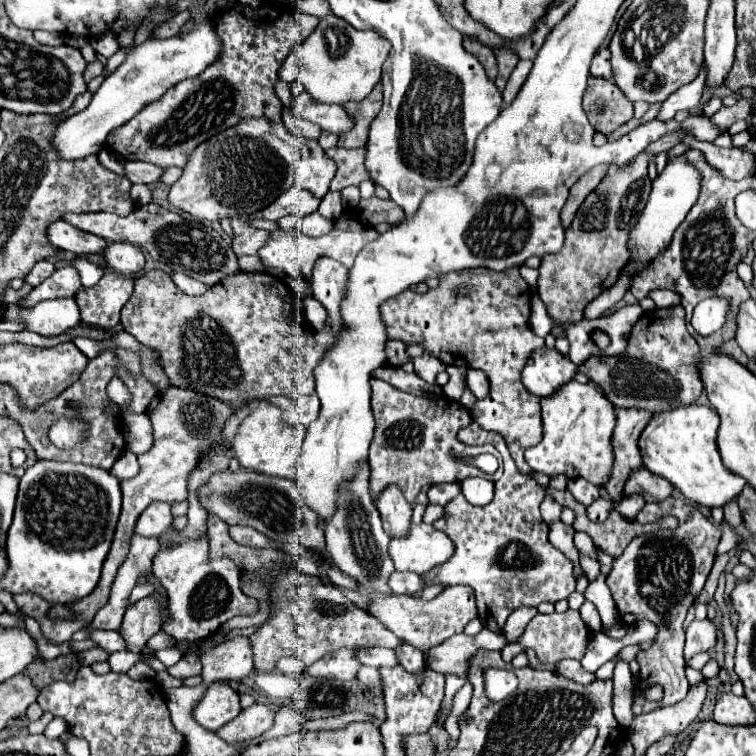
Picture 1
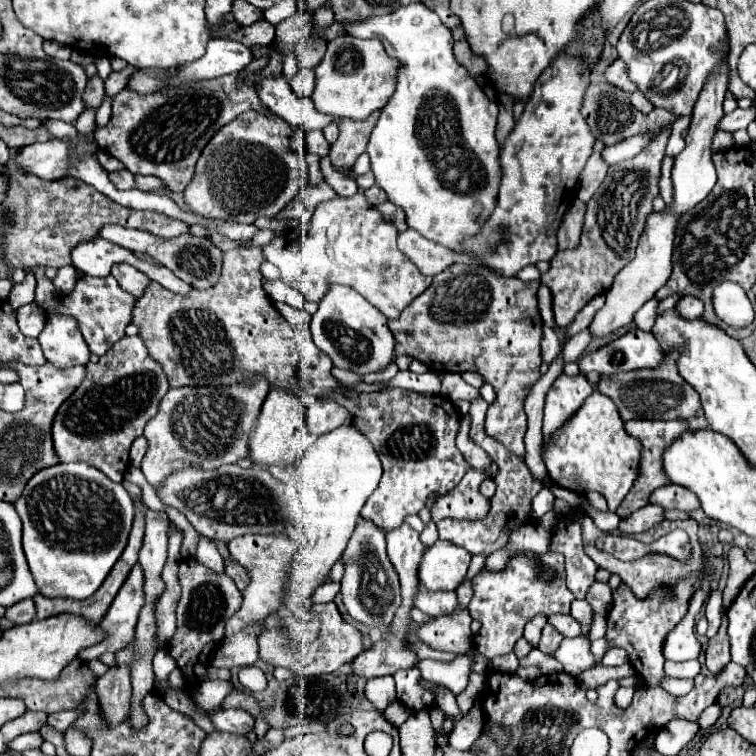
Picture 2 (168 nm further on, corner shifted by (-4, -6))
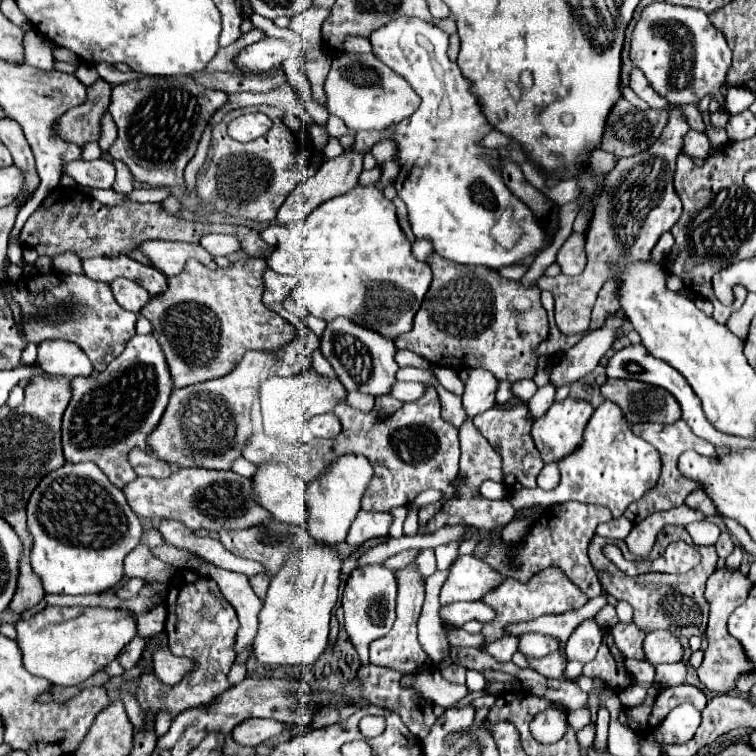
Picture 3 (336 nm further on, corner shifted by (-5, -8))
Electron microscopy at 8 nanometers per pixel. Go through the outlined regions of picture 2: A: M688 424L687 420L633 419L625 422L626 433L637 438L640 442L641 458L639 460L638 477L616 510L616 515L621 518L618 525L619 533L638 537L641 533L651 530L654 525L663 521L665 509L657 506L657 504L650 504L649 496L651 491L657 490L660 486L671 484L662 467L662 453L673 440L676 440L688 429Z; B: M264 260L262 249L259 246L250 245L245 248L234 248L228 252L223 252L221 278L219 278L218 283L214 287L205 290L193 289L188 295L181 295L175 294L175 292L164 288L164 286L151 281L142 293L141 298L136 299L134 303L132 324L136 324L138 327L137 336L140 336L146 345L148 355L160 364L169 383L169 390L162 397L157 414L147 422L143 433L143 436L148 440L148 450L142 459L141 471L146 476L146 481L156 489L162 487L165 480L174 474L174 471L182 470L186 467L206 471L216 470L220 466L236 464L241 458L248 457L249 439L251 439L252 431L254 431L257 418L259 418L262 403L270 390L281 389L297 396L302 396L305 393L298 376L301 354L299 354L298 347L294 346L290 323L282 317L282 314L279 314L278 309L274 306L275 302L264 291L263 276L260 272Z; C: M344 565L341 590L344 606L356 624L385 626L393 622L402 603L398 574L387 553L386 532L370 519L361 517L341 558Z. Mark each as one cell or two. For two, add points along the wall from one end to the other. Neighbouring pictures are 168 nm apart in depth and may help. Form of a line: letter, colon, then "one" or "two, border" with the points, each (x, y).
A: two, border (648, 503), (634, 511), (621, 519)
B: two, border (169, 387), (231, 385), (234, 383), (251, 382), (260, 376), (271, 389)
C: one

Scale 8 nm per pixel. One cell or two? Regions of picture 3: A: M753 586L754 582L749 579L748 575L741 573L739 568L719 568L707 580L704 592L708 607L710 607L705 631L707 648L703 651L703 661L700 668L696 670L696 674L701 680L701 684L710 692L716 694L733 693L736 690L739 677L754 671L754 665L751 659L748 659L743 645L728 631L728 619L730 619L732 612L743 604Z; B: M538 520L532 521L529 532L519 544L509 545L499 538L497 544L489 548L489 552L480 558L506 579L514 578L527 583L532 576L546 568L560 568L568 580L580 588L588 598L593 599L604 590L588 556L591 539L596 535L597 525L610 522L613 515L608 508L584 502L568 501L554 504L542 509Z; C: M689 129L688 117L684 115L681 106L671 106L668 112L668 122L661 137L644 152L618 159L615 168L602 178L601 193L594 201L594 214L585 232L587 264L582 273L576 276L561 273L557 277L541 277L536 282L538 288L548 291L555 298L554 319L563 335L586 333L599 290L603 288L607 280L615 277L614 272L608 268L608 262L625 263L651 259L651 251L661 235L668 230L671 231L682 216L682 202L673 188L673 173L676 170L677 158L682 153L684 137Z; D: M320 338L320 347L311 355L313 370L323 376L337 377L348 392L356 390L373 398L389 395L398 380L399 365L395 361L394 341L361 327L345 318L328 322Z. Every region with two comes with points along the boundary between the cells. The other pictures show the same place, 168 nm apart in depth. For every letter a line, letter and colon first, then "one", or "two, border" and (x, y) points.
A: one
B: one
C: one
D: two, border (320, 347), (322, 355), (330, 364), (336, 376)

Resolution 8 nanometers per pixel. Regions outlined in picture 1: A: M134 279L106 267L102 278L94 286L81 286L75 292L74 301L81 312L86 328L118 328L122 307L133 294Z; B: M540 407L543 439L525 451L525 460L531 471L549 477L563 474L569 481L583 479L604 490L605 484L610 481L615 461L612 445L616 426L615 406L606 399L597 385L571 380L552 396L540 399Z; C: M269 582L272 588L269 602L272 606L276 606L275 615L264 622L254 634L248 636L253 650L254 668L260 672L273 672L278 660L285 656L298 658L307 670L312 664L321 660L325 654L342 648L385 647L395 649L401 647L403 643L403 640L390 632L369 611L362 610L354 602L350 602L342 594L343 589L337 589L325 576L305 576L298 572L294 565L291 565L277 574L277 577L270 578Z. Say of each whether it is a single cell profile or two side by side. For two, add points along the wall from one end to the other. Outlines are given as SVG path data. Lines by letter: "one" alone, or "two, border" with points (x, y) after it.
A: one
B: one
C: one

